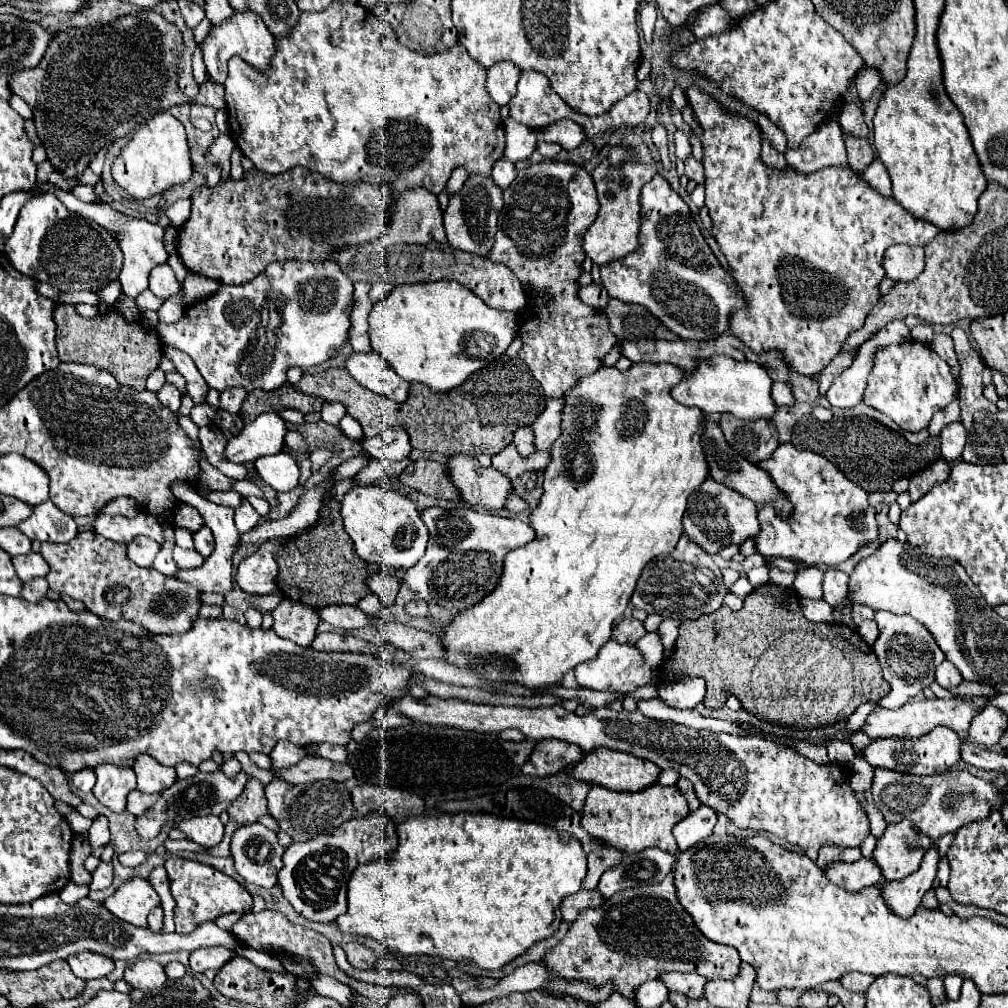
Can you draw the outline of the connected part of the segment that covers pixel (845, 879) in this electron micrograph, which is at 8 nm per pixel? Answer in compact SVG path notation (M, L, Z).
M861 858L857 862L829 862L823 874L829 882L849 892L857 892L863 890L865 886L873 886L883 878L879 866L871 858L869 860Z

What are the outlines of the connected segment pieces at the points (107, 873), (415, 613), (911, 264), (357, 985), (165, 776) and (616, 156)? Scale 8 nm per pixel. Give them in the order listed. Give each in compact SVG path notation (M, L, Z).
M99 864L97 870L91 874L91 882L89 882L89 890L103 890L109 888L113 882L113 866L111 864Z
M413 600L413 602L407 604L407 614L411 618L425 618L427 612L429 612L429 606L425 602L421 602L421 600Z
M897 244L885 252L885 272L895 282L913 282L925 270L925 252L919 246Z
M263 910L263 912L259 912L259 914L247 912L247 914L243 914L243 916L239 918L239 922L233 924L231 934L233 934L243 946L253 948L253 950L259 950L259 952L265 952L265 954L273 954L273 956L291 954L291 956L307 958L307 960L315 966L315 970L317 970L319 974L331 976L331 978L335 978L335 980L347 984L349 988L357 990L357 992L359 992L361 996L365 996L365 998L373 998L373 1000L375 1000L375 998L385 998L386 1000L399 991L397 987L365 984L365 982L361 982L361 980L355 980L355 978L347 976L347 974L337 966L337 962L335 962L335 958L333 958L331 942L329 942L323 934L319 934L319 932L315 932L315 930L311 930L311 928L305 928L305 926L301 926L301 924L293 924L293 922L287 920L287 916L281 914L281 912L271 912L271 910Z
M139 754L135 758L133 770L137 774L137 790L147 792L147 794L161 792L161 790L169 788L177 780L175 768L169 768L169 766L159 764L149 754Z
M629 132L627 134L631 144L615 144L609 148L607 156L601 160L601 164L593 170L593 182L597 188L599 198L599 212L591 228L587 230L583 238L583 250L595 264L607 264L611 260L623 258L629 252L633 252L639 244L639 230L641 230L641 202L639 194L641 188L657 174L659 164L651 154L651 148L641 140L639 134Z

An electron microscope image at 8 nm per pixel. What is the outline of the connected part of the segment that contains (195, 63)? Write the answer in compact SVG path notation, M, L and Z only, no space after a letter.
M199 50L195 52L195 58L192 59L192 68L195 81L199 84L199 86L201 86L201 84L203 84L206 80L206 71L202 60L202 52L199 52Z

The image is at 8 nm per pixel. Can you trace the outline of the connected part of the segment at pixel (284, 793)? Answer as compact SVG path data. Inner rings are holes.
M273 778L271 784L265 786L265 796L269 802L269 814L277 818L281 830L295 842L307 842L315 836L329 834L353 818L353 802L341 782L317 780L309 784L289 784L281 778Z

